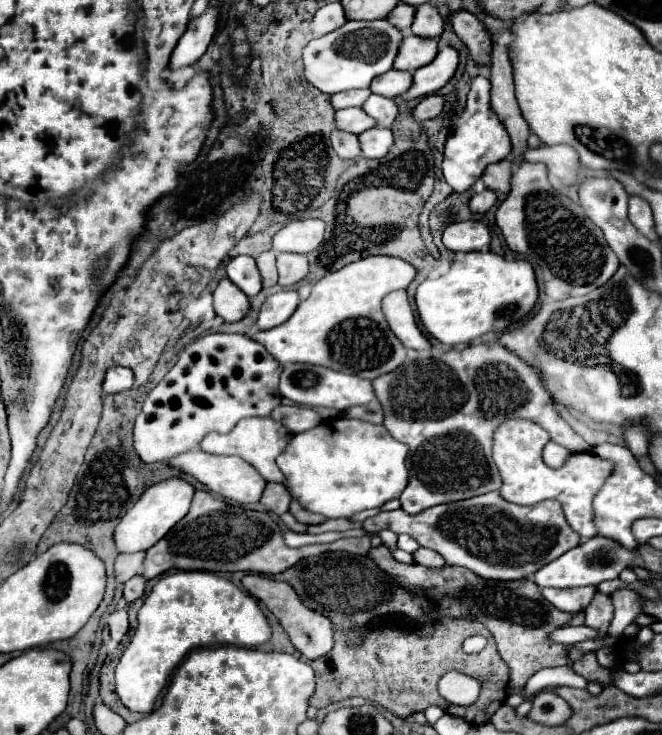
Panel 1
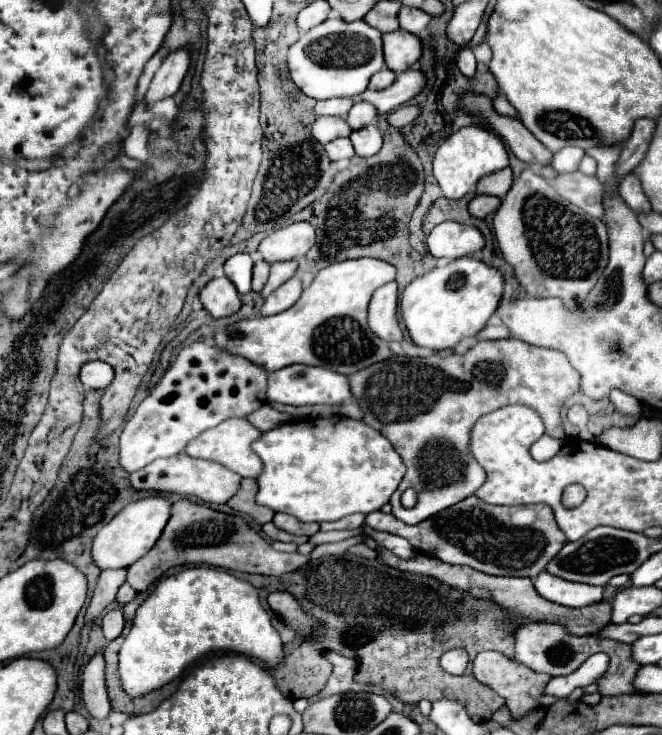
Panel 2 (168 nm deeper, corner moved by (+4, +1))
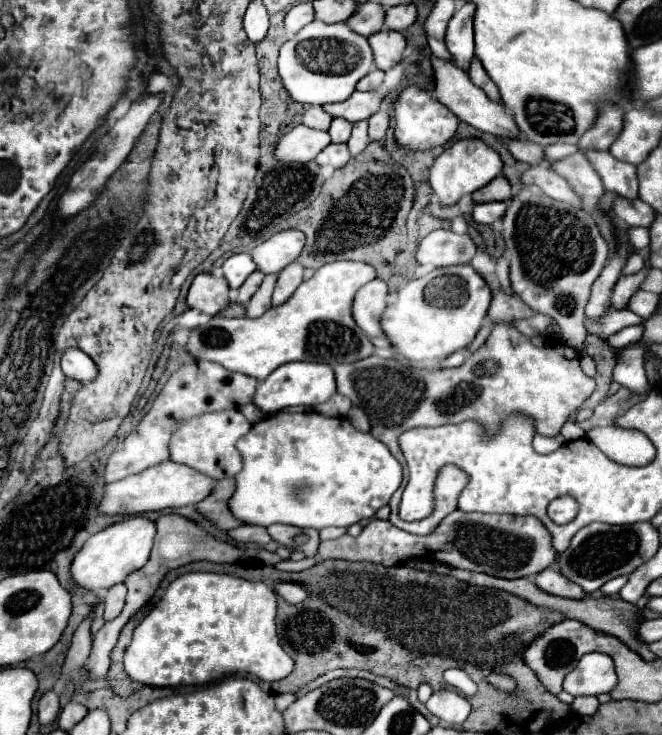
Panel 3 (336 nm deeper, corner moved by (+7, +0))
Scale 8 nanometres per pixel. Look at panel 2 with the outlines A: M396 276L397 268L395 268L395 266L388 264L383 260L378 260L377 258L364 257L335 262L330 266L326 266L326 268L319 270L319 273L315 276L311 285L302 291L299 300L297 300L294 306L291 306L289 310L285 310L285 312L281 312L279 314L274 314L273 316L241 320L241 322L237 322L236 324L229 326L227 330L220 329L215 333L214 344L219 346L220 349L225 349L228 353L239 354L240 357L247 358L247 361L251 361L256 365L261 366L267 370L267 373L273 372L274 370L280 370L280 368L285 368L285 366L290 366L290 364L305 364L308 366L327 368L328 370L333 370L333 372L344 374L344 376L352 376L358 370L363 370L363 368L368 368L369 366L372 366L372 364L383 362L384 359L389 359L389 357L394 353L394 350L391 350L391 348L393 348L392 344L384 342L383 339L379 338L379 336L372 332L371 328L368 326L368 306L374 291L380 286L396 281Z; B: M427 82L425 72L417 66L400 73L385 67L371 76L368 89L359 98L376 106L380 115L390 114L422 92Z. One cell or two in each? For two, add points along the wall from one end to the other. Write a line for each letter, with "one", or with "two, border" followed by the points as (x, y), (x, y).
A: one
B: two, border (396, 73), (395, 79), (383, 89), (368, 89)

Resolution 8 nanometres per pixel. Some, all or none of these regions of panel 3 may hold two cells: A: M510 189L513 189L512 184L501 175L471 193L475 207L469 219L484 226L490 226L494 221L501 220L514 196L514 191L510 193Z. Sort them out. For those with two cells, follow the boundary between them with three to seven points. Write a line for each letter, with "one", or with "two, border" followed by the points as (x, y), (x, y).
A: two, border (508, 203), (506, 201), (493, 201), (475, 204)

